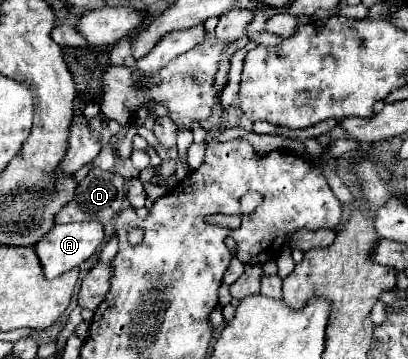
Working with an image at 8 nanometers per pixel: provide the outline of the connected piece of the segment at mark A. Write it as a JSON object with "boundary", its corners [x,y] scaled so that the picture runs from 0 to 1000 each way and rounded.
{"boundary":[[[201,618],[201,624],[137,624],[113,663],[98,663],[98,674],[83,680],[83,702],[93,708],[93,724],[103,735],[103,758],[118,780],[201,741],[221,713],[230,713],[245,685],[255,680],[255,635],[245,618]]]}

